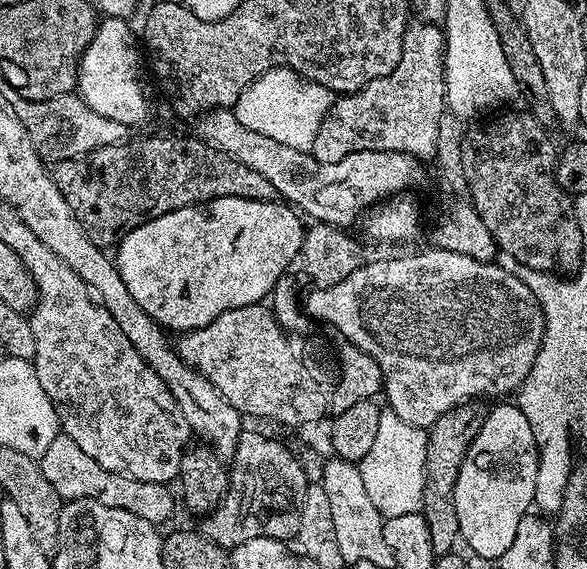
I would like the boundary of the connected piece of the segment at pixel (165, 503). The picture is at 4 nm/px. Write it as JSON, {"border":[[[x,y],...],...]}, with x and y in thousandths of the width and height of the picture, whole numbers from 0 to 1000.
{"border":[[[104,763],[97,770],[90,770],[90,777],[83,777],[83,791],[77,791],[77,798],[65,803],[65,812],[70,819],[70,833],[77,833],[83,854],[90,854],[90,861],[97,861],[97,868],[109,882],[152,875],[172,882],[179,889],[193,889],[199,896],[220,896],[220,903],[233,903],[233,910],[247,910],[247,917],[266,924],[278,924],[278,919],[298,900],[302,872],[300,866],[296,872],[290,865],[293,859],[286,852],[267,847],[240,847],[225,837],[179,826],[165,812],[158,812],[158,805],[152,805],[152,798],[145,798],[145,791],[138,791],[138,784],[131,784],[131,777],[124,777],[124,770],[116,766]]]}

